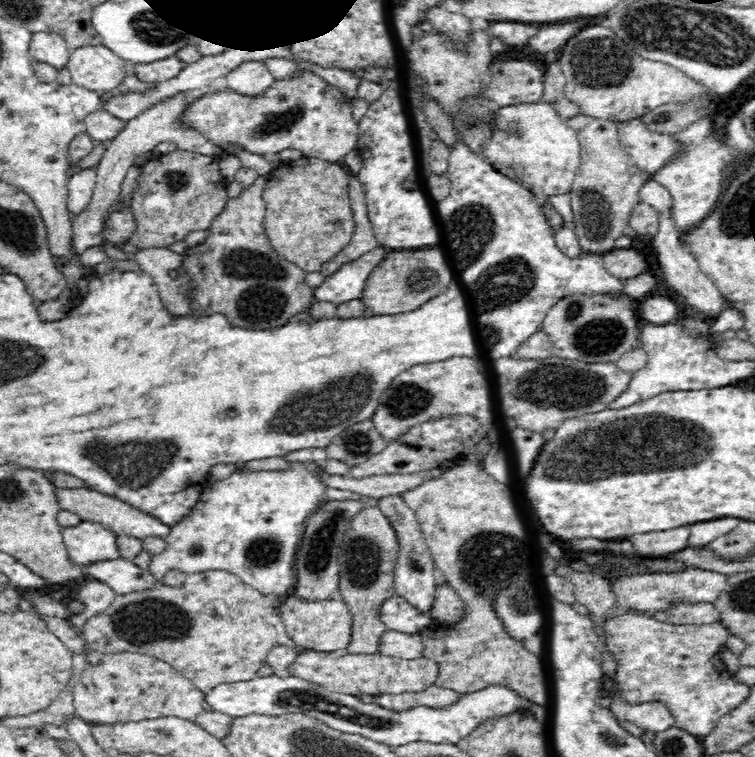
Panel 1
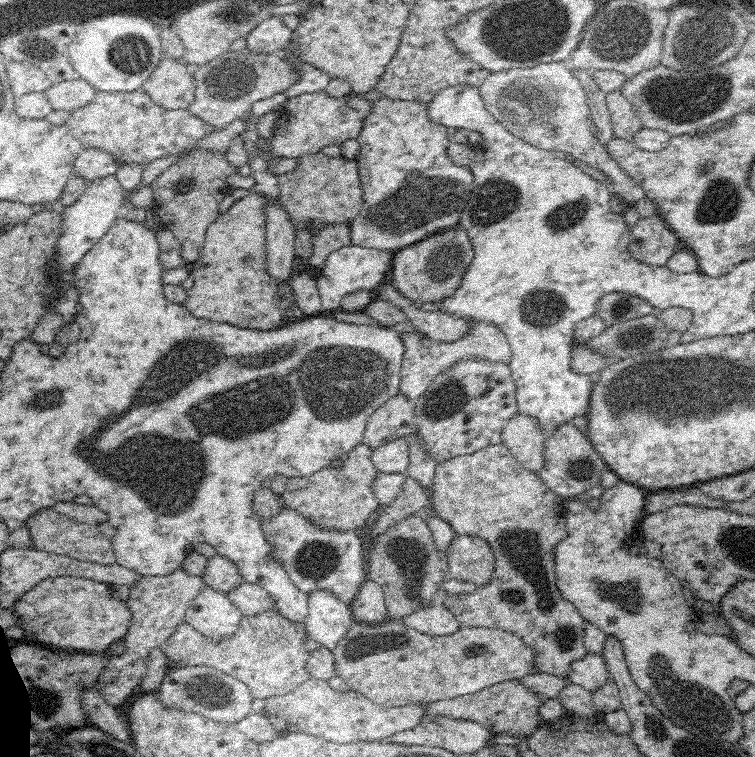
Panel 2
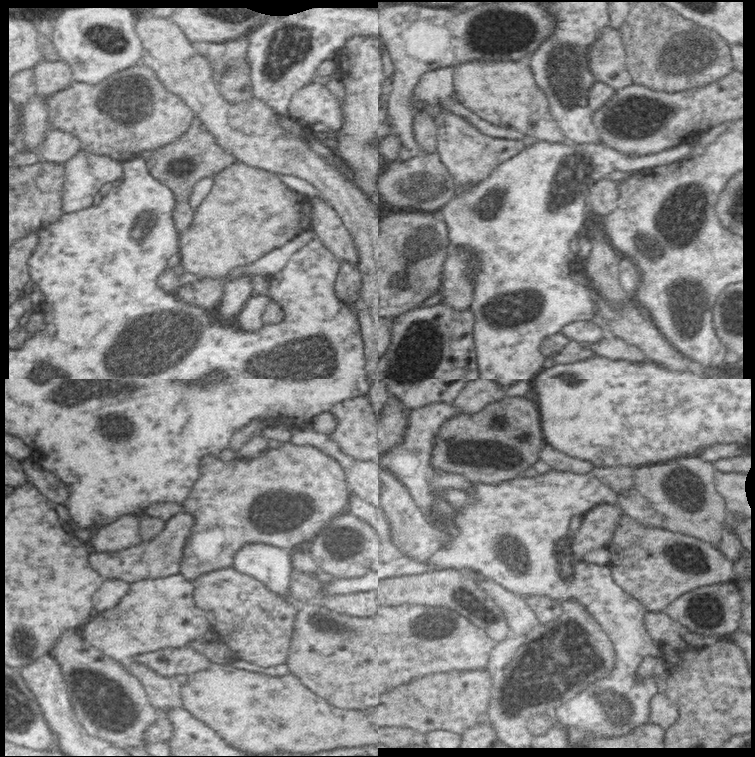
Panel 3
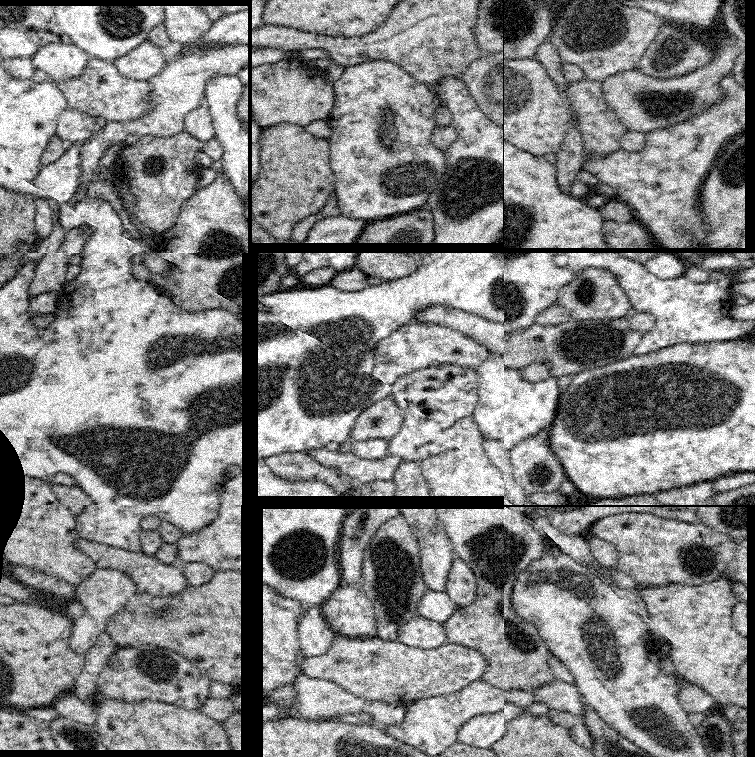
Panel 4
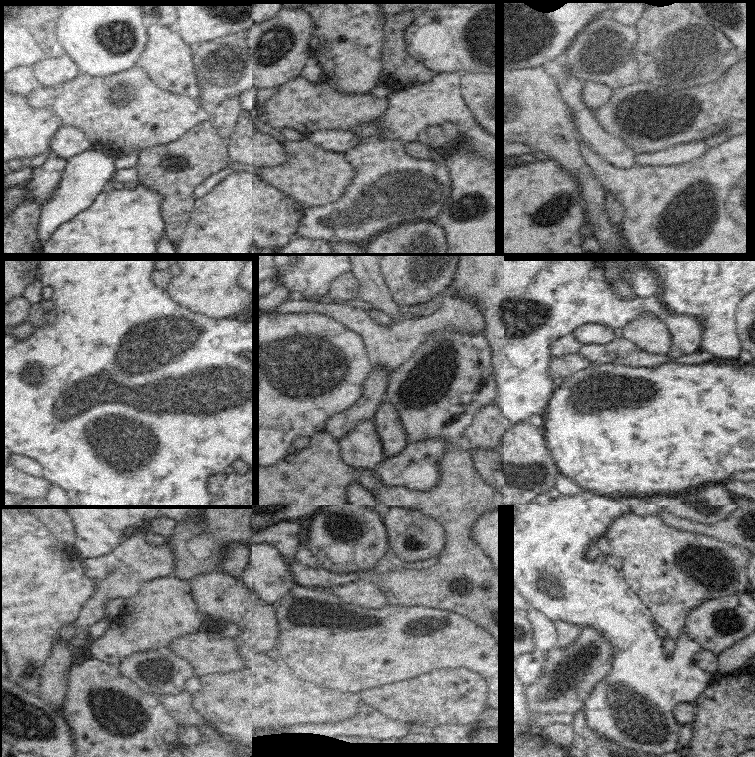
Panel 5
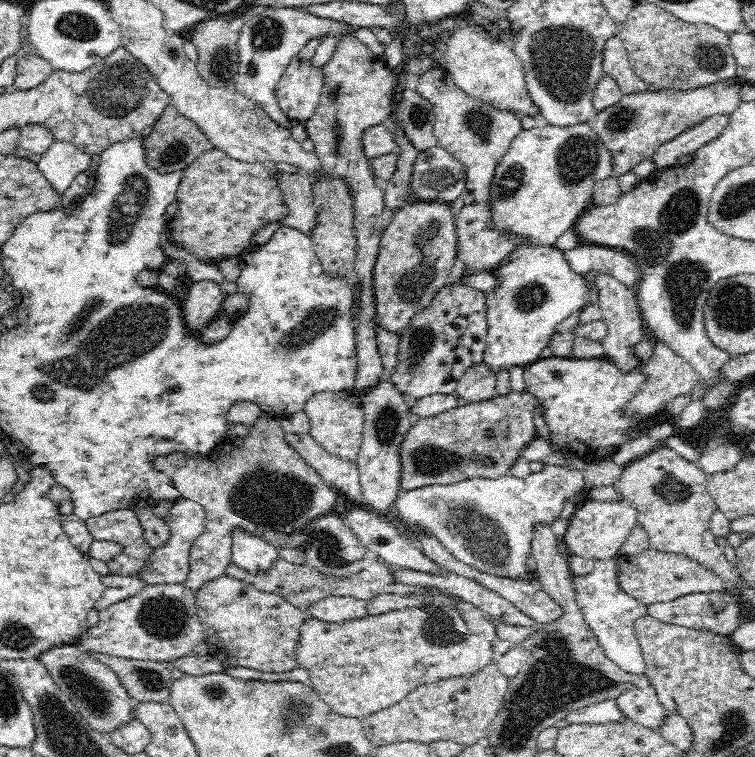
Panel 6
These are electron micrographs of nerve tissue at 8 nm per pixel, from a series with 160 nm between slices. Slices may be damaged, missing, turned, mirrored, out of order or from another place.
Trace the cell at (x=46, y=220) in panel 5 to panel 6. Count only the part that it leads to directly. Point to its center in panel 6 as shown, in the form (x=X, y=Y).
(x=60, y=164)

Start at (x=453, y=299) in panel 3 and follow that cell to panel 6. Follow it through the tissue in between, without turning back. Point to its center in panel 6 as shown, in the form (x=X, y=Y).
(x=477, y=134)

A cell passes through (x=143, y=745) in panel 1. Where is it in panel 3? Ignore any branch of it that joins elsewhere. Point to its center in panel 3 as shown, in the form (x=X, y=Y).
(x=111, y=704)

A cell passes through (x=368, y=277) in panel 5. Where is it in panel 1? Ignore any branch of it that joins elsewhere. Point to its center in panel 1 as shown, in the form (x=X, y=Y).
(x=540, y=393)

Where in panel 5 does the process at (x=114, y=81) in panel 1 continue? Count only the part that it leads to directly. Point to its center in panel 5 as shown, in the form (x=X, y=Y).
(x=51, y=72)

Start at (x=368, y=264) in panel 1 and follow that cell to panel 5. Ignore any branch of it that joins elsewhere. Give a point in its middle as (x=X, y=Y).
(x=312, y=267)

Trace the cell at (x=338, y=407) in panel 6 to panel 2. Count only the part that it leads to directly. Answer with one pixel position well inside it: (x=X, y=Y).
(x=393, y=457)

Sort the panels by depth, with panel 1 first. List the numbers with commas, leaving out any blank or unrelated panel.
1, 4, 2, 5, 3, 6

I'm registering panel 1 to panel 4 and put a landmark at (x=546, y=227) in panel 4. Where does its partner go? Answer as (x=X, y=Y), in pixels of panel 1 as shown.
(x=543, y=269)

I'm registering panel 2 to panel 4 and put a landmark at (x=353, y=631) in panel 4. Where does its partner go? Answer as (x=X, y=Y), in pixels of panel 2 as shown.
(x=379, y=630)

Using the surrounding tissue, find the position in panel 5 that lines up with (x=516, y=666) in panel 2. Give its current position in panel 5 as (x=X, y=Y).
(x=458, y=651)

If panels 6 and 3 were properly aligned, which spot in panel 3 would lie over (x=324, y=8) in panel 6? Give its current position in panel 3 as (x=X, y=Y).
(x=341, y=18)

